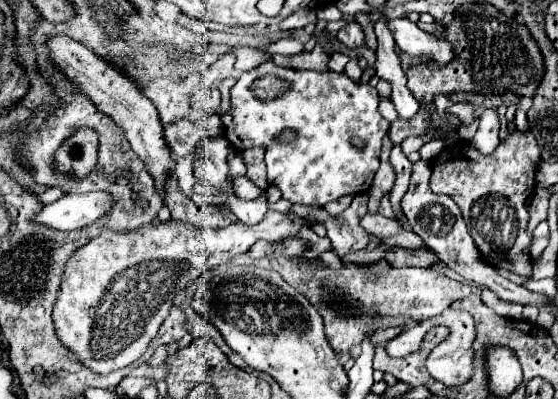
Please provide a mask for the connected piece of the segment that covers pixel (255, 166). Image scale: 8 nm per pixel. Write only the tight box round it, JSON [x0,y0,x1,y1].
[243,147,267,189]

